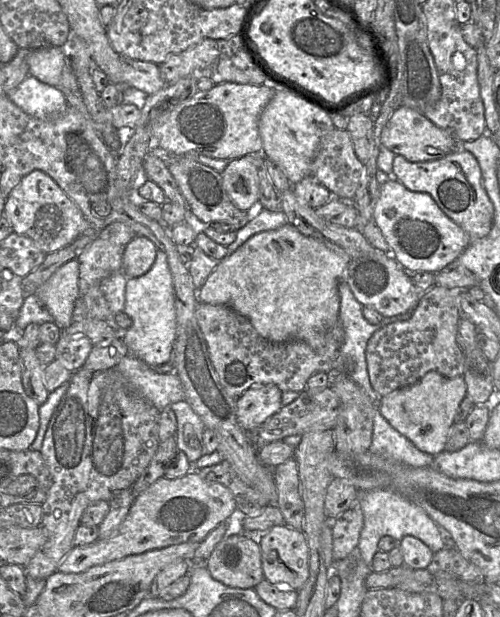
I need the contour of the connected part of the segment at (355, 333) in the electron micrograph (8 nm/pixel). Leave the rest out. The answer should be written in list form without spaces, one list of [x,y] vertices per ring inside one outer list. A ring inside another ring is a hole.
[[[341,280],[338,286],[340,295],[339,323],[345,332],[345,340],[341,348],[341,353],[337,360],[337,372],[345,374],[352,381],[360,385],[369,397],[377,402],[381,397],[374,391],[368,374],[366,348],[371,336],[381,329],[380,323],[377,325],[370,324],[363,315],[363,305],[355,298],[348,282]]]

